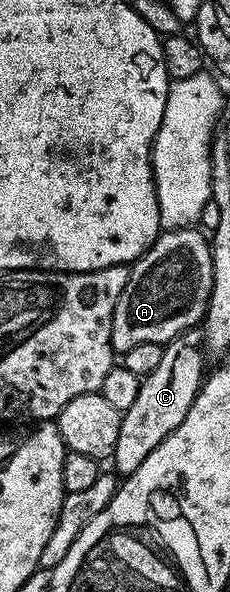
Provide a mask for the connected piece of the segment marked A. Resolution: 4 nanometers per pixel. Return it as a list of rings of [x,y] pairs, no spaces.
[[[200,228],[166,229],[138,261],[132,262],[127,287],[115,303],[111,323],[114,354],[123,355],[138,343],[164,346],[166,341],[204,322],[213,278],[210,244]]]

